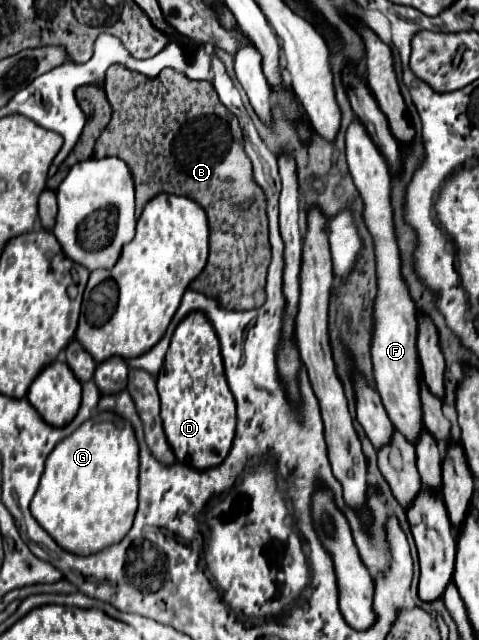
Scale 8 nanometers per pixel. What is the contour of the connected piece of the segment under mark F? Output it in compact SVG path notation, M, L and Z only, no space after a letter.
M354 118L346 130L346 158L348 158L354 184L364 198L366 226L374 236L374 248L376 248L378 298L374 302L374 340L372 340L372 364L374 364L376 390L382 398L382 404L394 428L410 444L416 444L424 432L424 414L422 414L422 400L420 400L422 364L416 348L416 336L418 336L416 308L400 276L400 258L398 258L398 246L396 246L394 228L392 228L388 162L378 150L372 136L368 134L366 126L358 118Z

